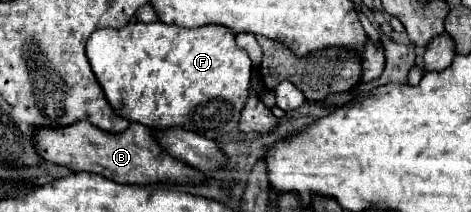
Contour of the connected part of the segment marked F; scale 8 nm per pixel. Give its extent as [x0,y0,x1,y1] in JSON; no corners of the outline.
[86,22,250,138]

